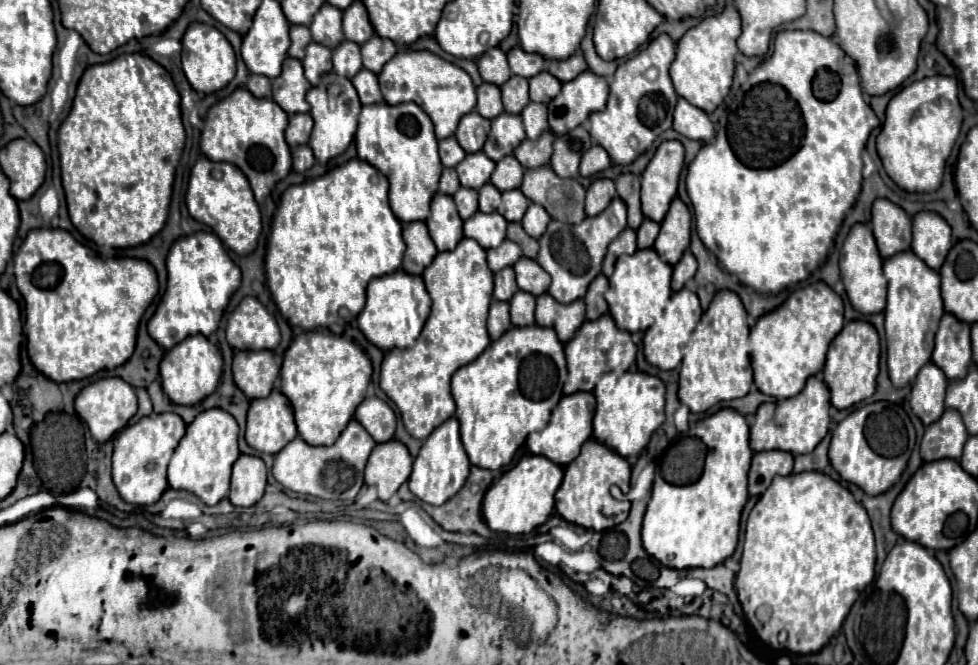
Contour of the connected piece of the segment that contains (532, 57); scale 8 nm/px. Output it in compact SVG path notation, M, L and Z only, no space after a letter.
M520 46L508 52L508 62L512 74L522 76L526 80L530 80L534 74L540 74L544 70L544 58L540 54L528 54Z

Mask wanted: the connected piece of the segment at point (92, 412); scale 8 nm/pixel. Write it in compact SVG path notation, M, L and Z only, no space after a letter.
M102 378L102 380L96 380L96 382L88 384L76 396L76 412L88 424L94 442L108 442L116 432L120 432L128 424L128 420L136 414L136 410L138 410L136 392L122 378Z

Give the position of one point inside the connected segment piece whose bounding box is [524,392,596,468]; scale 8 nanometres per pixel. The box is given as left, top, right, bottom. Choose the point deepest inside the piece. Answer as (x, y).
(570, 426)

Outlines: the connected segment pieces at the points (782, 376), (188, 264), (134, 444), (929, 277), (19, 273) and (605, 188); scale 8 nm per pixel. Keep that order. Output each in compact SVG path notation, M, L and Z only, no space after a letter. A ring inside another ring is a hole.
M816 282L792 292L778 310L762 316L750 332L750 362L758 390L778 400L792 398L810 376L822 372L826 350L844 326L842 312L842 298L824 282Z
M196 232L172 244L166 258L167 288L156 314L148 322L150 338L170 350L190 334L212 336L218 328L230 296L240 286L240 268L230 260L220 238L212 232Z
M152 414L140 418L140 422L128 426L118 434L112 454L112 480L124 502L150 506L160 500L160 496L168 488L166 466L184 432L186 424L178 414ZM150 462L154 462L154 468L146 470Z
M910 250L884 260L884 276L888 280L888 302L884 310L888 374L896 388L904 388L916 378L918 370L930 362L930 354L934 350L934 334L944 314L941 280L936 270L930 270Z
M30 230L14 256L16 286L24 298L24 330L32 364L54 382L88 378L100 370L122 366L134 352L136 330L144 310L158 294L158 278L146 260L108 258L76 242L66 230Z
M598 178L590 184L586 192L586 216L600 214L616 198L614 182L608 178Z

